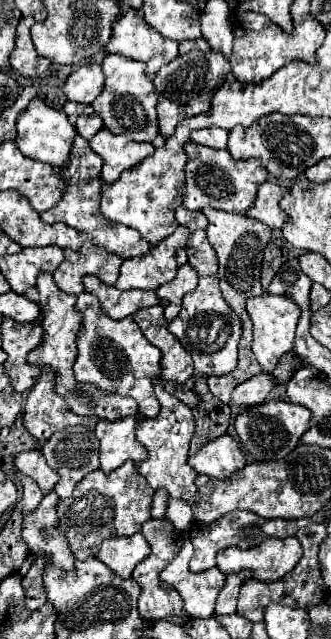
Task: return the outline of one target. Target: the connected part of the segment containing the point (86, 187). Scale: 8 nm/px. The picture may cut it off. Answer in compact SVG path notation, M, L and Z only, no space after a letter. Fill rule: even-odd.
M75 136L73 140L73 148L71 154L67 158L67 162L61 166L61 176L63 176L63 198L47 212L41 214L43 222L53 224L53 222L65 222L85 234L89 234L91 240L95 240L97 244L101 244L103 248L107 248L109 252L115 252L123 258L135 258L135 256L143 256L147 254L147 250L151 248L151 244L147 240L143 240L143 236L139 236L139 232L135 232L135 228L123 226L123 230L119 228L121 224L115 224L111 220L107 220L101 210L99 210L99 198L101 198L101 156L97 156L91 148L89 142L83 136Z

